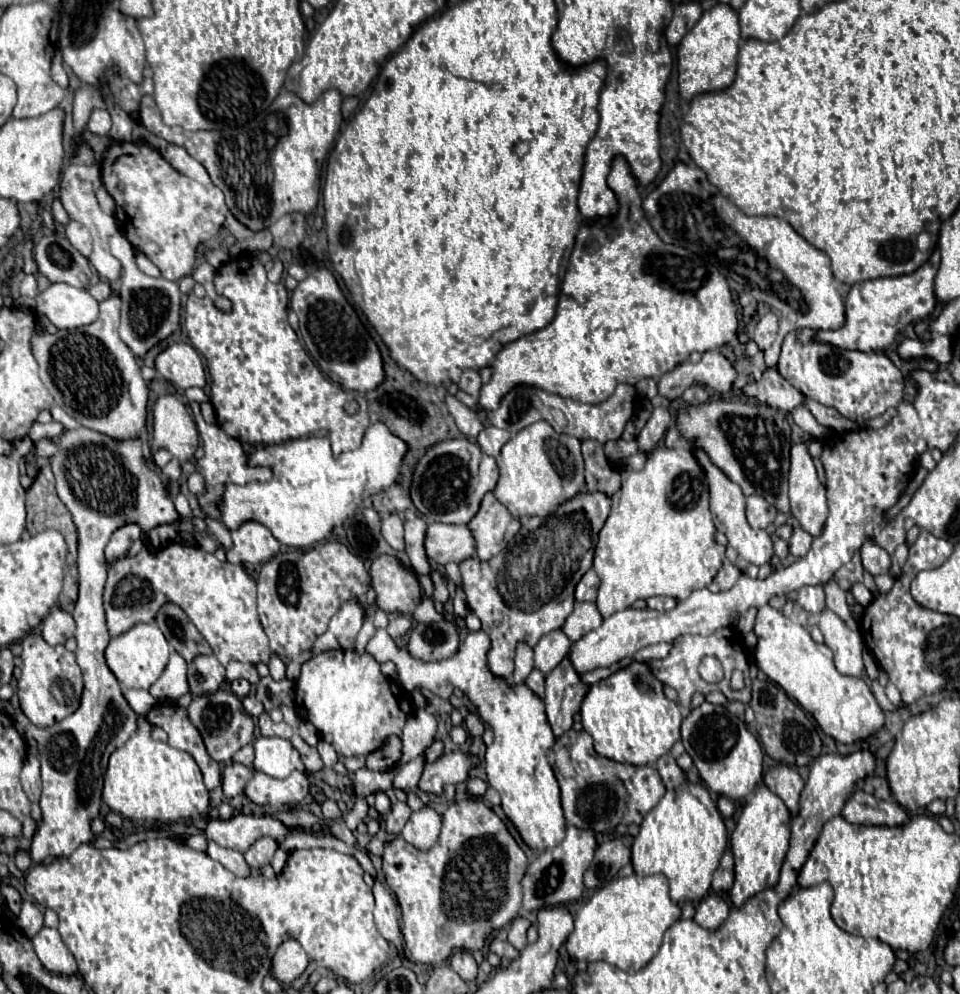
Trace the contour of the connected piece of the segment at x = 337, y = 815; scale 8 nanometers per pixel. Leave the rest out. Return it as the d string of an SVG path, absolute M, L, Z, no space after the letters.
M325 801L323 805L321 805L321 809L323 809L323 817L327 819L327 821L337 821L337 819L341 819L341 811L339 811L339 807L337 807L337 803L335 801Z

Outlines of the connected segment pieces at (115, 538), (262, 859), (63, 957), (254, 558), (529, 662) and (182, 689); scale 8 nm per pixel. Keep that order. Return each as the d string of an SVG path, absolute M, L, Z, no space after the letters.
M129 523L129 525L123 525L121 529L117 529L111 539L109 539L109 545L105 547L105 559L107 561L113 561L113 559L119 559L119 557L125 557L127 555L127 549L131 547L131 543L135 539L141 537L141 527L137 523Z
M261 837L259 841L255 841L255 843L247 849L245 861L249 863L249 867L257 867L257 869L259 869L259 867L271 863L273 853L275 853L277 847L279 847L279 845L275 843L275 839L271 839L271 837Z
M43 927L33 939L31 939L37 957L51 973L63 973L73 975L77 973L75 957L69 953L65 943L61 941L61 935L57 929Z
M245 521L239 529L231 531L231 539L233 549L227 549L227 559L235 565L265 563L281 549L271 531L257 521Z
M525 643L517 645L517 655L515 655L515 671L513 677L509 679L509 685L523 685L527 675L533 671L533 649Z
M171 651L167 669L151 685L149 693L153 697L157 697L157 699L161 699L161 697L177 699L177 697L185 695L187 691L189 691L189 687L187 687L187 663L185 663L185 659L177 651Z

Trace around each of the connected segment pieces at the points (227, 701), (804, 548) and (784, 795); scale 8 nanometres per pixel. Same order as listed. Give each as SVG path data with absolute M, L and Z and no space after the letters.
M219 689L217 693L211 693L211 695L201 695L201 697L195 697L189 705L189 719L191 723L199 729L203 741L205 741L205 747L207 747L207 753L221 765L229 765L231 763L231 757L241 749L245 747L247 743L253 741L253 731L255 731L255 725L253 725L253 719L243 711L243 705L241 705L241 699L227 691L227 689Z
M789 515L789 521L787 521L791 527L793 527L793 535L789 539L789 553L793 557L803 557L807 551L809 551L809 545L813 541L813 537L801 529L801 525L793 519L793 515Z
M777 765L765 773L765 785L783 799L791 817L797 817L801 789L805 789L801 775L787 765Z

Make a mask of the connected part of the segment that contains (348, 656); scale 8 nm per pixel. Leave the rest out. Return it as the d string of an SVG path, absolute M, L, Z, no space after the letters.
M325 651L321 655L313 655L309 661L303 663L301 675L297 679L297 689L303 691L303 705L307 709L307 719L317 727L321 739L329 741L337 755L343 757L367 757L369 753L381 749L389 735L401 735L401 729L407 721L407 711L403 705L411 705L407 693L403 693L391 679L387 679L379 663L369 653L349 651Z

